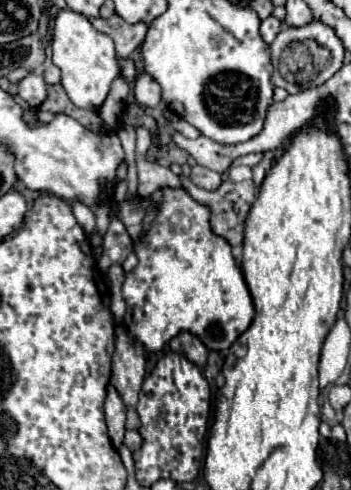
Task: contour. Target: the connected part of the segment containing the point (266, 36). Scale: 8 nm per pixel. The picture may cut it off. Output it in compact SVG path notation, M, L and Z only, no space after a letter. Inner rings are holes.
M269 16L269 18L265 18L263 22L261 22L261 38L267 42L267 44L271 44L273 42L273 38L279 34L279 30L281 30L281 22L275 18L275 16Z

